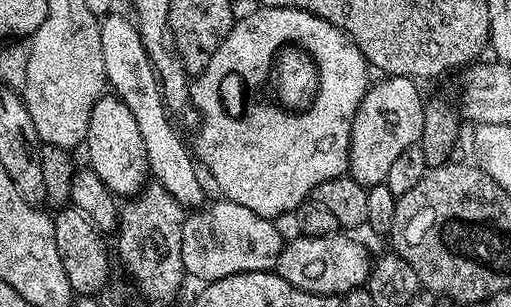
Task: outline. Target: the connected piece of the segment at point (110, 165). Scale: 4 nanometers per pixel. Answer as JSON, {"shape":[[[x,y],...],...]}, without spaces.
{"shape":[[[106,94],[95,102],[95,108],[91,110],[91,122],[87,122],[83,148],[89,151],[88,167],[93,168],[99,178],[103,178],[103,182],[118,198],[136,196],[150,179],[143,135],[139,134],[134,115],[117,95]]]}

